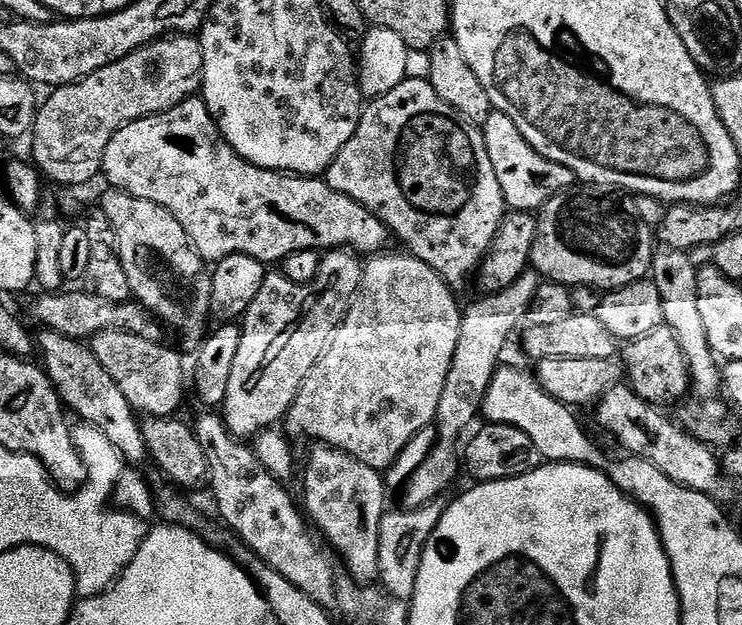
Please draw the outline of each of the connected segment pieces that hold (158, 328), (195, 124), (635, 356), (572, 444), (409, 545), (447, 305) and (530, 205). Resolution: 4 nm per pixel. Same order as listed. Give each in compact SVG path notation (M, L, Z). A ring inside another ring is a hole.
M87 291L41 293L32 304L30 312L43 329L52 330L79 342L91 339L100 332L121 332L134 334L134 338L146 338L146 342L161 343L165 339L165 329L155 316L135 302L115 304L89 294Z
M193 98L191 100L183 100L178 106L174 106L165 112L159 112L153 116L147 116L141 120L130 122L126 126L118 129L110 138L110 146L106 146L106 154L104 155L104 167L102 169L103 179L108 179L113 189L117 192L129 192L134 198L142 198L146 202L154 202L158 206L162 206L166 210L170 210L170 214L174 214L174 218L178 218L178 226L182 226L182 230L186 230L186 234L190 238L192 247L206 262L217 262L228 255L249 255L260 261L265 266L271 266L275 260L284 260L287 256L292 256L295 252L308 252L311 248L324 248L323 250L351 250L353 253L372 252L368 254L380 254L385 251L384 248L390 241L390 233L388 228L374 214L370 214L359 204L354 202L346 194L338 194L330 185L320 178L309 178L306 176L297 176L295 174L285 174L282 172L271 172L268 168L259 168L244 160L229 148L225 142L223 134L220 132L219 126L214 122L214 118L210 114L210 110L204 104L203 99Z
M666 326L650 330L650 334L642 334L642 338L627 341L622 348L622 367L626 373L627 387L633 388L638 398L642 398L648 404L679 405L685 399L683 396L689 395L690 381L686 354L682 354L682 346L678 344L674 330Z
M506 366L497 367L487 388L481 408L489 423L514 425L529 434L541 457L551 463L586 464L589 468L603 469L604 452L584 433L576 415L567 405L550 398L536 381L533 373Z
M443 499L432 500L421 508L399 510L400 512L385 511L380 520L380 533L378 534L380 575L378 580L383 591L393 596L394 599L411 601L418 582L418 570L422 562L422 554L426 550L426 542L430 542L445 507Z
M380 254L369 264L363 265L364 277L360 280L360 285L348 305L348 311L344 313L343 320L340 321L339 328L332 333L332 339L324 348L323 354L318 358L316 365L306 374L302 386L296 395L296 401L292 403L286 417L286 424L289 424L296 432L301 432L304 436L309 436L309 441L328 444L331 448L337 448L339 452L350 454L354 458L361 460L366 466L377 470L385 470L396 460L396 455L423 430L431 425L436 418L438 402L442 398L442 386L446 386L446 374L450 374L450 362L454 362L454 350L458 350L458 334L460 333L460 317L462 315L461 305L456 305L453 289L448 287L448 283L443 280L426 262L416 259L411 254L404 256L388 256Z
M492 111L482 126L486 154L490 154L490 163L494 165L494 175L498 178L498 186L502 186L504 203L513 213L535 213L544 207L545 202L560 192L573 187L577 183L575 174L566 166L546 158L526 138L522 138L522 130L506 118L506 114Z

